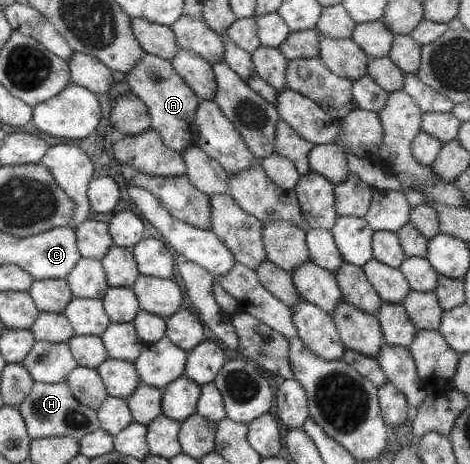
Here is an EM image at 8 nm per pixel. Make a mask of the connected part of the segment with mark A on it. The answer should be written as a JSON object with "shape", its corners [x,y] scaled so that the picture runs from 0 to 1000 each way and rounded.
{"shape":[[[313,114],[300,134],[268,162],[277,194],[315,231],[326,276],[345,293],[357,317],[389,334],[421,304],[419,235],[428,213],[419,198],[377,155],[364,129]]]}

